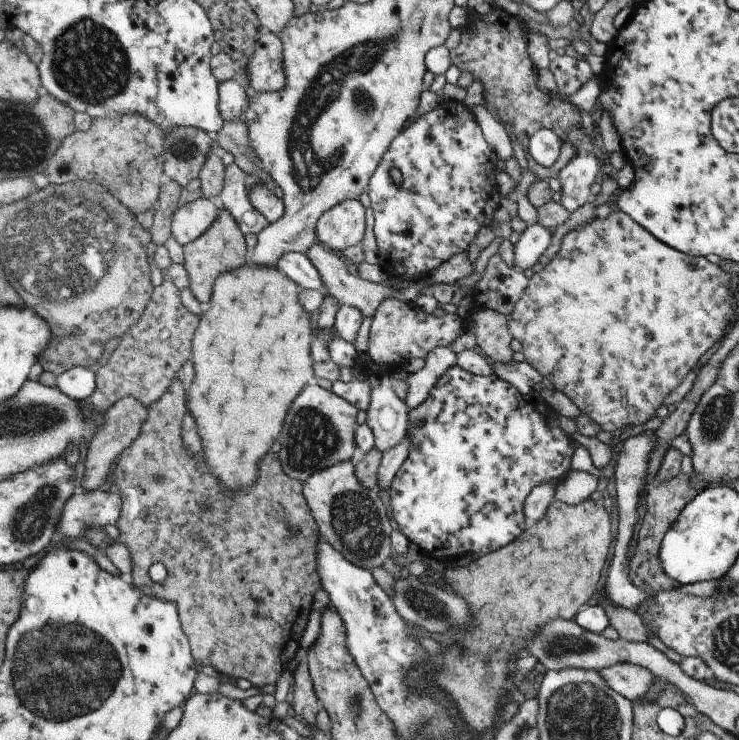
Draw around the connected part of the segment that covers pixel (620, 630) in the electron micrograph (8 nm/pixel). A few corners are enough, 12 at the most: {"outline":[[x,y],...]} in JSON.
{"outline":[[604,596],[609,625],[619,639],[640,643],[648,638],[639,613],[615,607]]}

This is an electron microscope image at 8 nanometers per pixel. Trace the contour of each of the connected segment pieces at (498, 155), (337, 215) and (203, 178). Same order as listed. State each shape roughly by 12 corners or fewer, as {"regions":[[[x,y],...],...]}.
{"regions":[[[482,103],[471,110],[495,159],[514,158],[506,126]],[[359,199],[328,210],[317,242],[331,250],[361,244],[365,206]],[[215,140],[199,179],[204,197],[219,200],[226,164]]]}

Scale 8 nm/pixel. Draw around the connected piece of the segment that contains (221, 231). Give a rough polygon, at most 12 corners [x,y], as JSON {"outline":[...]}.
{"outline":[[234,214],[184,246],[190,290],[211,302],[216,280],[247,264],[247,238]]}

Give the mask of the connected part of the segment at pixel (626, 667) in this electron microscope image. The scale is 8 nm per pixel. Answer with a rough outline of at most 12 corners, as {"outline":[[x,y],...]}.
{"outline":[[617,663],[597,672],[630,701],[654,681],[649,670]]}

